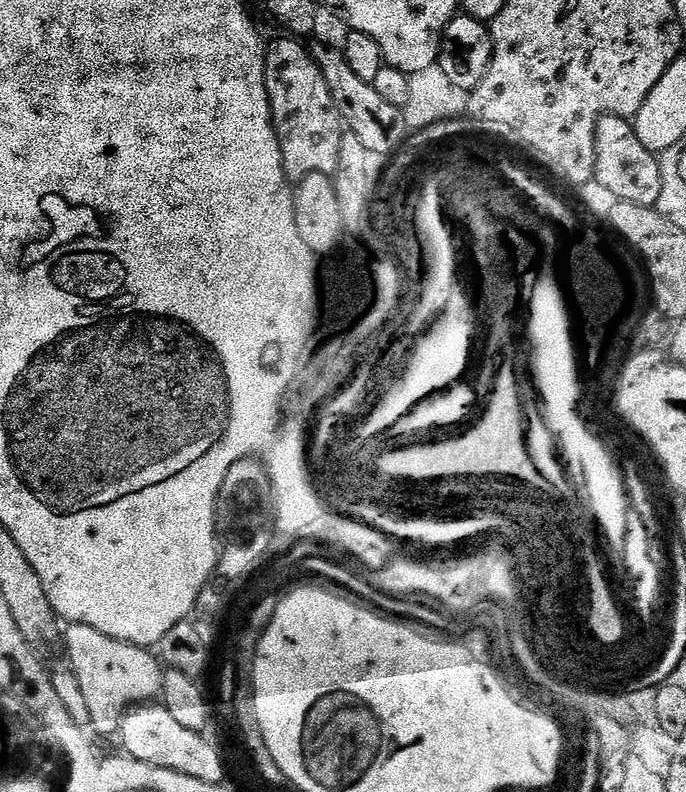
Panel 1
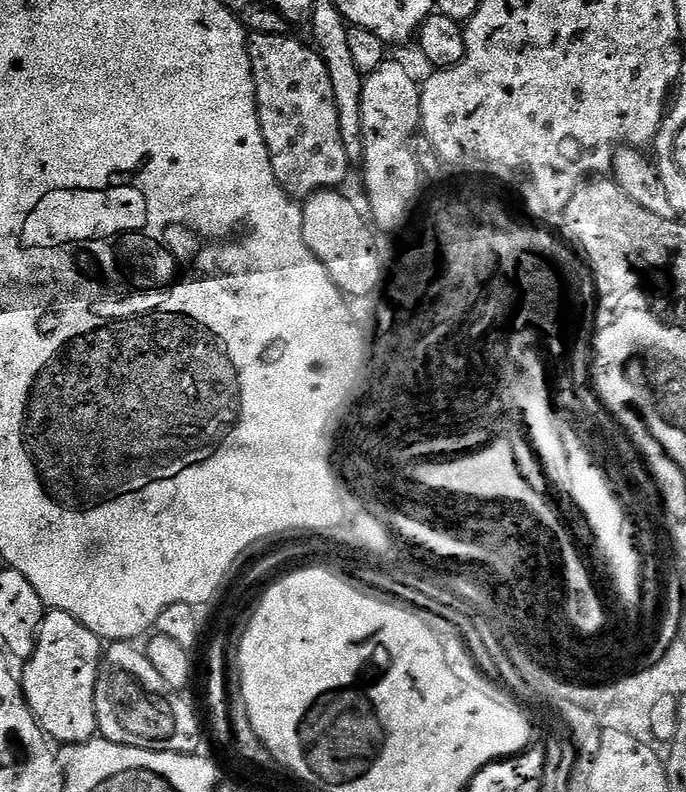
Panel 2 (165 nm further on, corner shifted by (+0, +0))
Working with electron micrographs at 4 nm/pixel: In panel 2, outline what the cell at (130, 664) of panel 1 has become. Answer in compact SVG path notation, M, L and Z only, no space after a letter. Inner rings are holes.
M55 610L45 615L34 654L23 665L22 683L34 718L57 745L85 744L97 735L96 683L100 677L101 659L100 637L82 626L82 622Z

